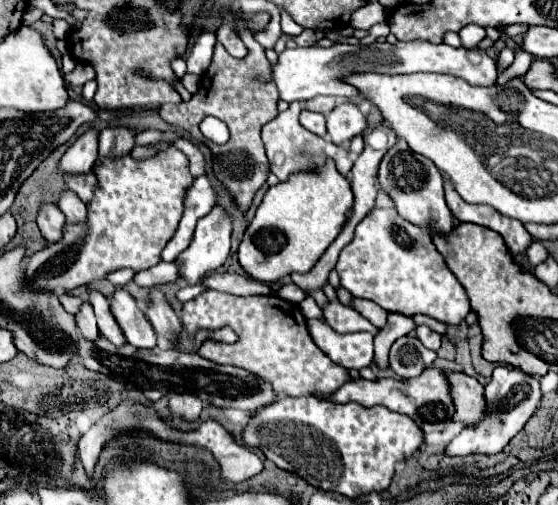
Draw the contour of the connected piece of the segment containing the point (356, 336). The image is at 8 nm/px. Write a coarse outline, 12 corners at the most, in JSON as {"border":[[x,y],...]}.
{"border":[[307,320],[315,344],[339,366],[361,370],[373,360],[373,334],[339,334]]}

